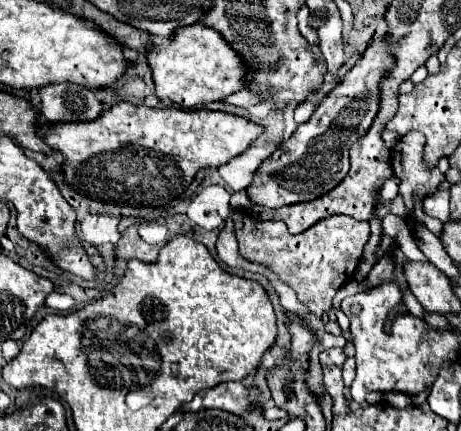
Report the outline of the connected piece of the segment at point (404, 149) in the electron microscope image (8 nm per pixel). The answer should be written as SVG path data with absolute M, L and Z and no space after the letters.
M409 132L391 148L391 168L393 174L401 180L399 194L405 200L405 208L407 208L405 220L411 232L415 230L415 224L421 222L413 214L415 198L423 200L431 196L445 180L445 176L437 168L429 170L425 166L421 154L423 146L425 146L425 136L421 136L421 132Z

